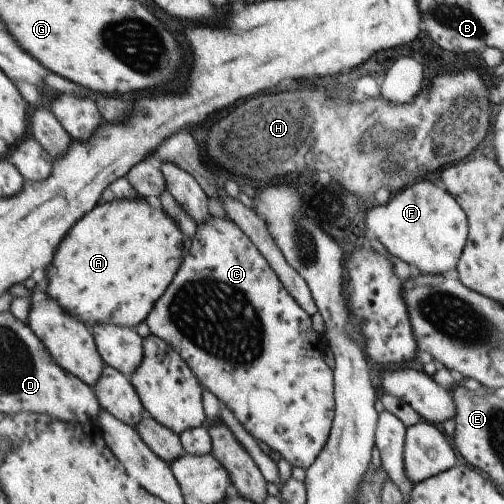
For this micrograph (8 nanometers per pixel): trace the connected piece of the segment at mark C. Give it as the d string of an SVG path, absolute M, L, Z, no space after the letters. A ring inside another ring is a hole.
M211 218L205 224L197 226L197 232L191 238L187 249L188 254L183 260L182 268L179 268L178 275L171 282L170 288L167 288L166 295L158 301L154 311L147 318L146 324L153 335L159 336L165 340L175 352L189 365L193 373L198 377L200 382L207 384L207 388L213 392L222 404L229 406L235 416L241 420L241 424L251 432L251 435L259 442L266 443L271 450L275 450L282 455L293 467L299 467L306 470L318 456L329 439L331 418L333 417L333 396L334 384L331 384L331 372L329 366L323 362L321 354L315 352L317 346L313 344L325 344L321 342L321 336L311 330L309 314L299 305L299 302L287 290L278 273L271 267L269 261L260 252L254 241L235 223L225 218Z

